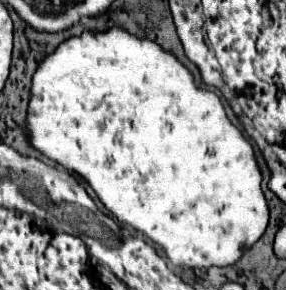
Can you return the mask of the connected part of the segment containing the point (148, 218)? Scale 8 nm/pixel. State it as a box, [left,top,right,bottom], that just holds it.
[27,27,269,267]

